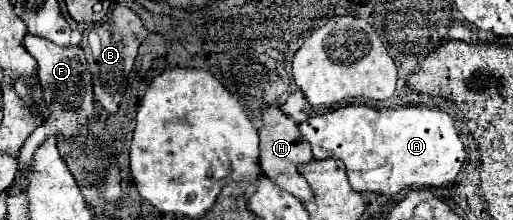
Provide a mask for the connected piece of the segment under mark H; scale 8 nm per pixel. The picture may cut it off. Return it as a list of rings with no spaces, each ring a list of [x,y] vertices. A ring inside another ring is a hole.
[[[271,105],[263,111],[261,115],[263,127],[259,129],[259,137],[261,137],[261,169],[269,175],[269,179],[273,179],[281,189],[289,191],[291,195],[295,195],[299,201],[309,201],[311,199],[311,187],[309,183],[301,177],[301,173],[297,171],[299,163],[309,163],[313,159],[311,155],[311,147],[309,143],[299,135],[299,127],[293,119],[289,119],[279,107]]]

